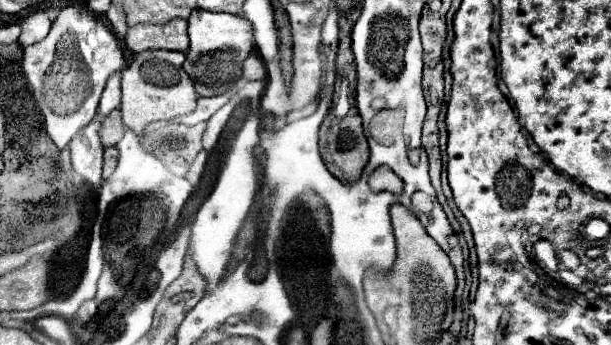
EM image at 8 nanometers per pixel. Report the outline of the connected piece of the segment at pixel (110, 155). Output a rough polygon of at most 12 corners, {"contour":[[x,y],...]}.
{"contour":[[105,149],[103,179],[111,177],[117,165],[117,149]]}

